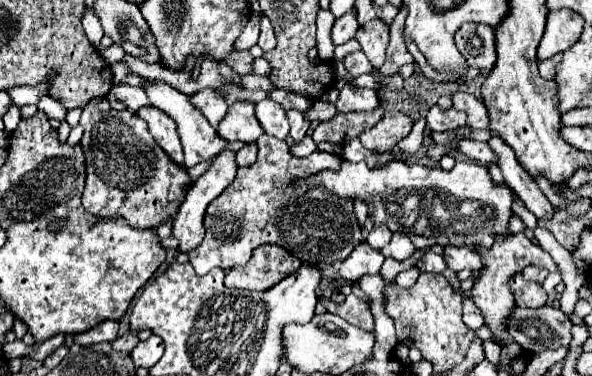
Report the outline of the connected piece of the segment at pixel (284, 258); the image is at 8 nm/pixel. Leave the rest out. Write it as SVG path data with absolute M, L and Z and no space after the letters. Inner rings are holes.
M261 245L243 267L233 267L225 273L225 285L235 289L265 291L279 283L289 273L297 271L301 261L279 245Z

